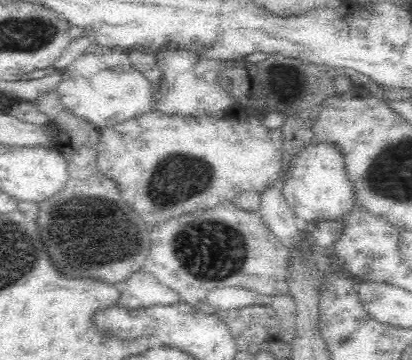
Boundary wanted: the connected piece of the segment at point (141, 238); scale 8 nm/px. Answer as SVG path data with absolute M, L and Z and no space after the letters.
M57 86L40 92L33 103L46 114L47 122L56 129L57 140L60 140L56 146L64 152L68 161L69 180L66 188L40 202L38 216L40 234L46 240L56 266L66 274L101 276L106 282L121 283L128 280L134 273L143 271L143 264L150 254L150 224L146 224L142 216L136 214L120 196L114 180L106 177L98 182L98 126L62 106Z

